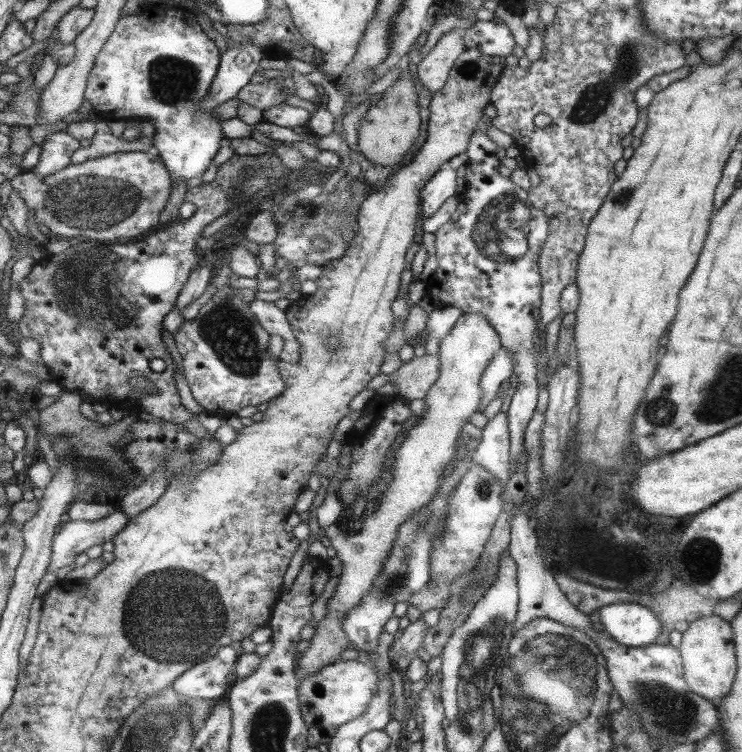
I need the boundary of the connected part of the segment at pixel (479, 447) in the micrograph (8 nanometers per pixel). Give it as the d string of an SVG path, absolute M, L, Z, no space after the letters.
M497 413L481 428L481 439L470 452L471 464L484 468L496 478L503 491L510 479L509 435L506 413Z

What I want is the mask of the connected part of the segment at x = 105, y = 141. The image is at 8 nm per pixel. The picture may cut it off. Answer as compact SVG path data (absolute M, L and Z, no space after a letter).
M104 120L95 121L95 124L97 124L97 134L91 138L93 144L89 148L79 148L73 154L71 164L82 164L87 160L118 152L146 152L151 150L151 144L143 144L143 142L138 141L124 142L120 138L114 137Z

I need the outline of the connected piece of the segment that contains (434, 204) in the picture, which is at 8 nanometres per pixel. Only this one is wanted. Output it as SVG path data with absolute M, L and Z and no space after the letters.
M441 166L421 192L420 223L439 210L439 206L455 192L455 169Z

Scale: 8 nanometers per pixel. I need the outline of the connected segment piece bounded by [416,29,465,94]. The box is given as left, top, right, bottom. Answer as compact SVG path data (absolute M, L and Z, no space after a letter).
M462 31L443 33L417 65L417 80L430 94L443 88L453 61L464 51Z

